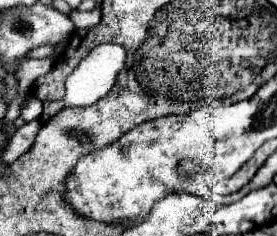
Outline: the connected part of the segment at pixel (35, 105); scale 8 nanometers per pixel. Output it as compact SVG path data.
M27 94L21 104L21 118L25 122L31 122L39 116L41 116L41 100L37 100L33 94Z

